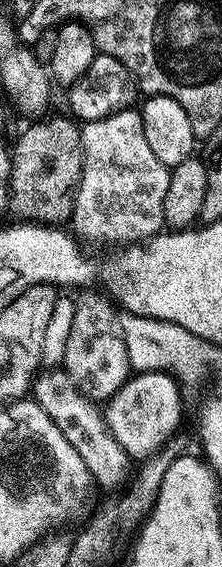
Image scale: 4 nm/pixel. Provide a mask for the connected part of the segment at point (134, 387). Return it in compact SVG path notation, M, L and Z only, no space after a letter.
M139 372L128 378L127 383L112 398L107 399L107 427L117 444L125 448L128 458L152 458L172 441L171 437L183 418L183 402L179 399L179 393L181 387L171 375L162 372Z

